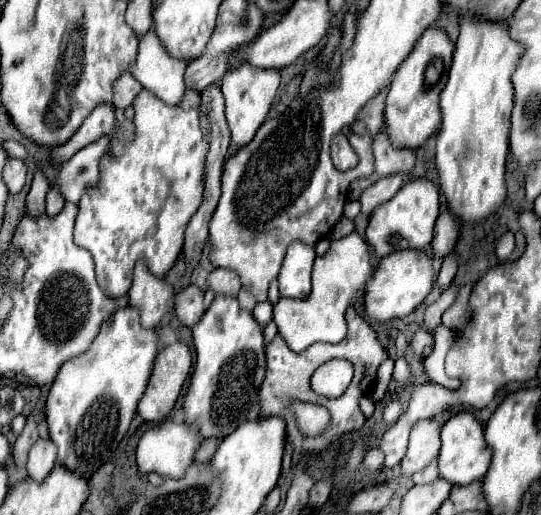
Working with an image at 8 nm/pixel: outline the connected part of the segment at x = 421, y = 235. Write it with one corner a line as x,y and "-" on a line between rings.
410,180
402,186
398,196
394,200
388,200
386,204
378,206
368,222
366,228
366,242
374,248
374,254
378,258
384,258
396,250
408,250
408,248
426,248
432,242
434,236
434,222
440,212
440,194
438,188
426,180

